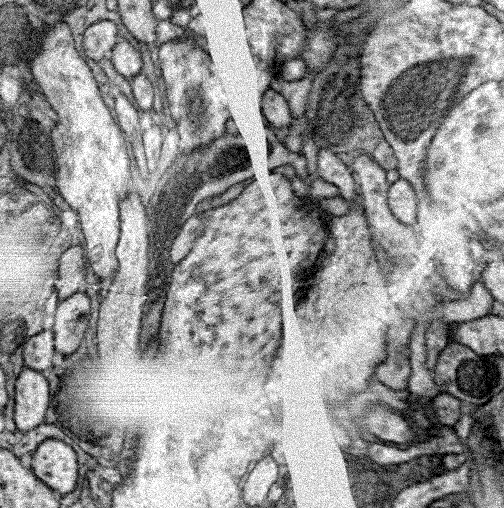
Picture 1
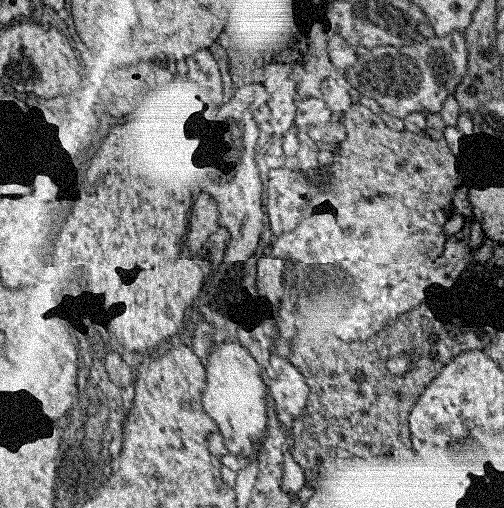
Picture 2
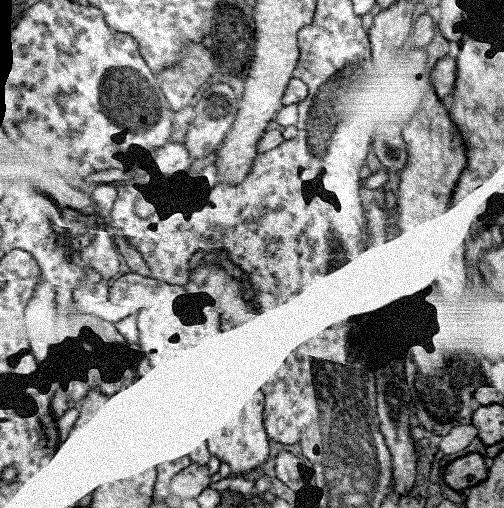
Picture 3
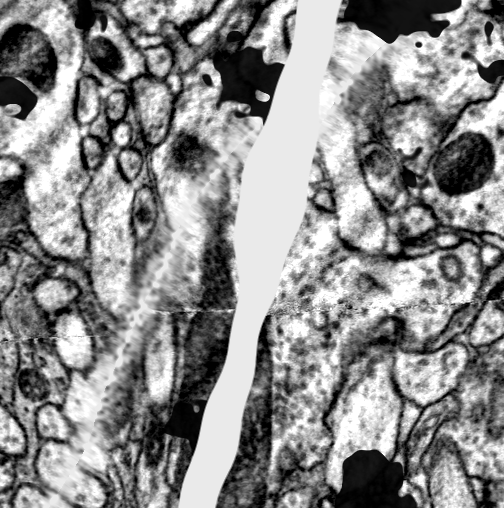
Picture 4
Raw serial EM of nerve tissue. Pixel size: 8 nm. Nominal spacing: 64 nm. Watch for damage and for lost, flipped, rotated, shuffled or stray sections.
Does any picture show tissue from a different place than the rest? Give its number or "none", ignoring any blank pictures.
2

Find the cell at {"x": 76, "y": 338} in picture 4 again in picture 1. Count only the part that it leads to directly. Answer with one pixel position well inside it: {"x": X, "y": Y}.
{"x": 73, "y": 314}

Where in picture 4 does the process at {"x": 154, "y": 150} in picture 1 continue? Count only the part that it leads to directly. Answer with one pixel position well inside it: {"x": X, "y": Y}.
{"x": 131, "y": 164}

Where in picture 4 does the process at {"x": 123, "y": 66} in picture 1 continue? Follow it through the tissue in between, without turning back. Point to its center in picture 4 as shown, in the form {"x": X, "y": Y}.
{"x": 116, "y": 104}

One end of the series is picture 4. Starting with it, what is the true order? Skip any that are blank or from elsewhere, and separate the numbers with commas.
4, 3, 1

